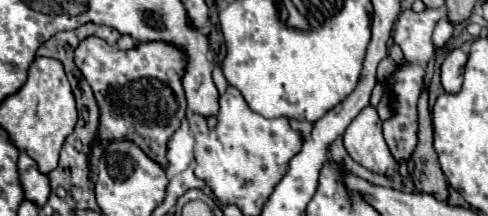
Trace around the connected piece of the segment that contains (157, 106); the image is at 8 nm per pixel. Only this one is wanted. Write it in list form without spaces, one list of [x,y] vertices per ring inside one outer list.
[[[98,36],[84,38],[74,50],[74,64],[88,80],[98,110],[98,132],[92,148],[104,142],[130,140],[144,154],[164,154],[170,136],[180,128],[186,116],[186,98],[182,88],[184,68],[188,64],[182,48],[170,42],[138,42],[136,48],[120,50]]]

